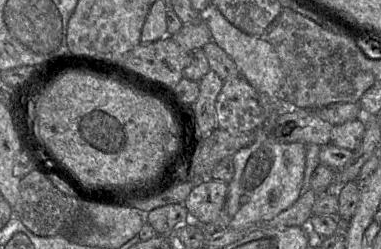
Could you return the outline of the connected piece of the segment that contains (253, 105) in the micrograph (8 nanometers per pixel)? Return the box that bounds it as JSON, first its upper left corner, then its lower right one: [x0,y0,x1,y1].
[215,75,266,132]

